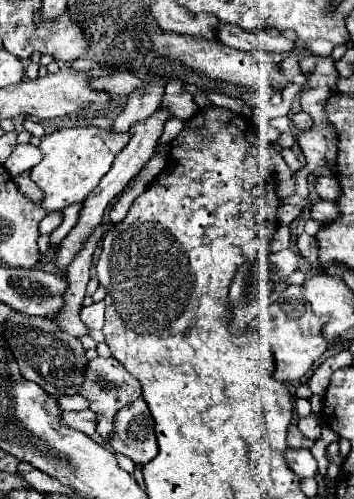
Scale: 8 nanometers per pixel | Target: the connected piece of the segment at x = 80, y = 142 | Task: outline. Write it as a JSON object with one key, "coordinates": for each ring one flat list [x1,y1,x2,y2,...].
{"coordinates":[[72,127,44,135,40,143,40,151,44,153,44,157,30,171,32,181,44,191,44,199,40,205,50,213,60,211,76,201,84,201,88,193,100,183,102,175,110,171,116,153,120,153,128,145,130,137,130,131,116,133,98,127]]}

